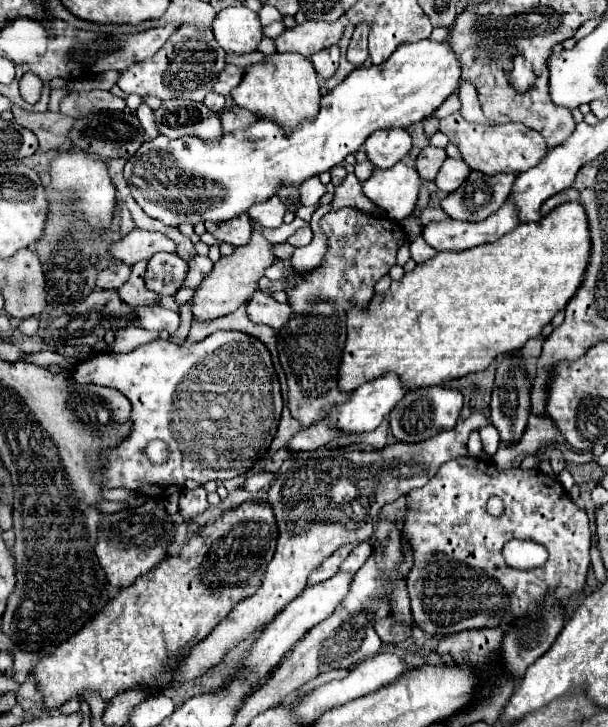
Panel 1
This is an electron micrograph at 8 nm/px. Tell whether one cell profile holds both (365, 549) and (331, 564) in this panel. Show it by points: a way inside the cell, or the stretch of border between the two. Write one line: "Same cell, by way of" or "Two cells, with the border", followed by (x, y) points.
Two cells, with the border (340, 570), (340, 566), (345, 562), (345, 559), (349, 556), (349, 553), (356, 547), (356, 544)

